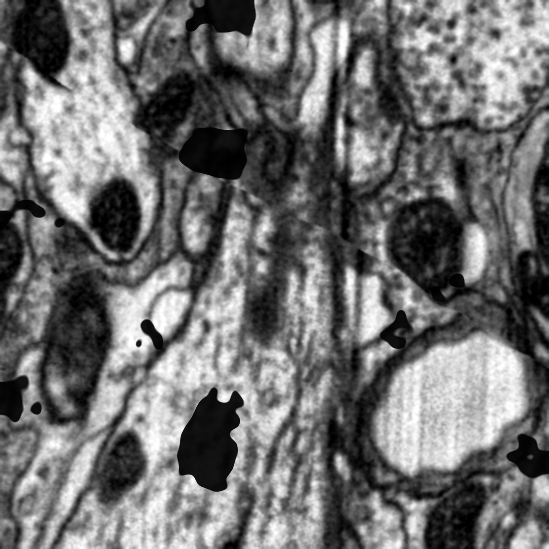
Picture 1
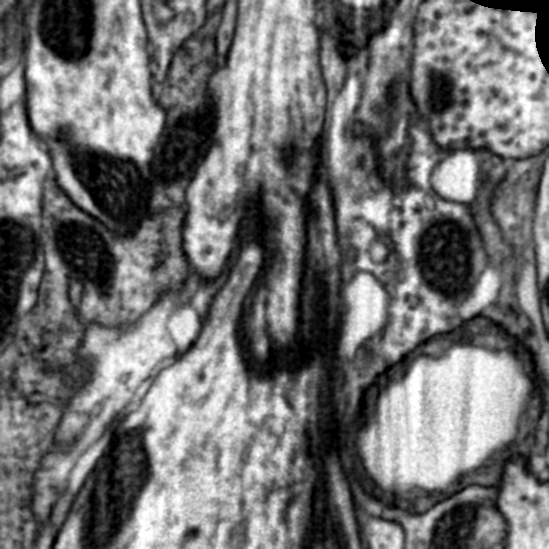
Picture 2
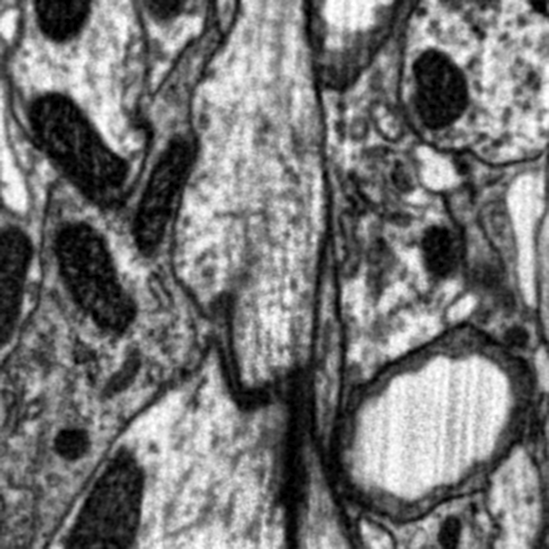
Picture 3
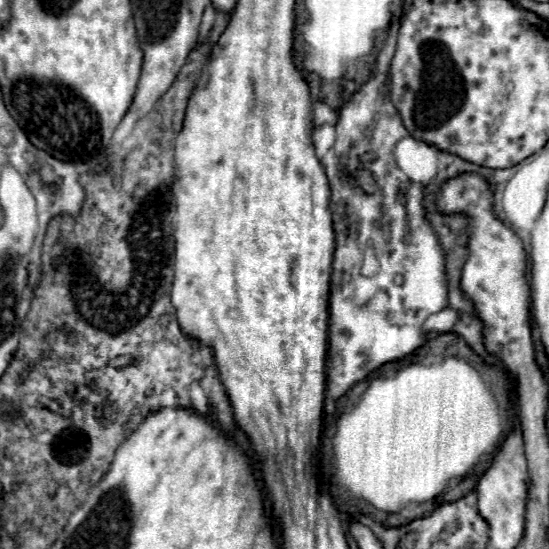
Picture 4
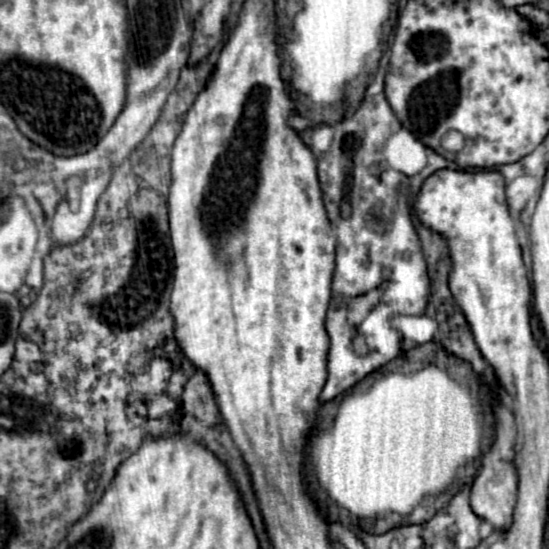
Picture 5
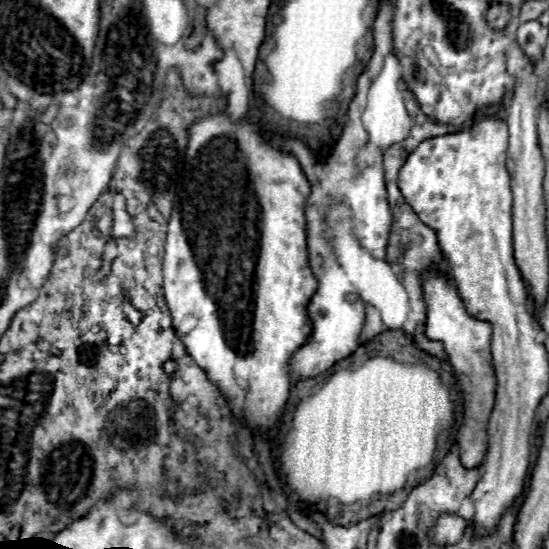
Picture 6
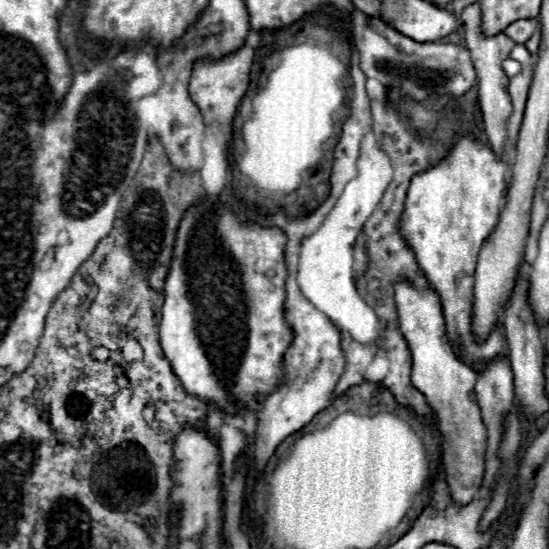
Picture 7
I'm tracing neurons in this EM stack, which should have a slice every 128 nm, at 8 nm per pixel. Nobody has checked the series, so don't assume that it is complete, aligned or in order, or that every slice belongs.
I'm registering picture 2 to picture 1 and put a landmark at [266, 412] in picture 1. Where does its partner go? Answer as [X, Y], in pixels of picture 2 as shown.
[274, 413]

